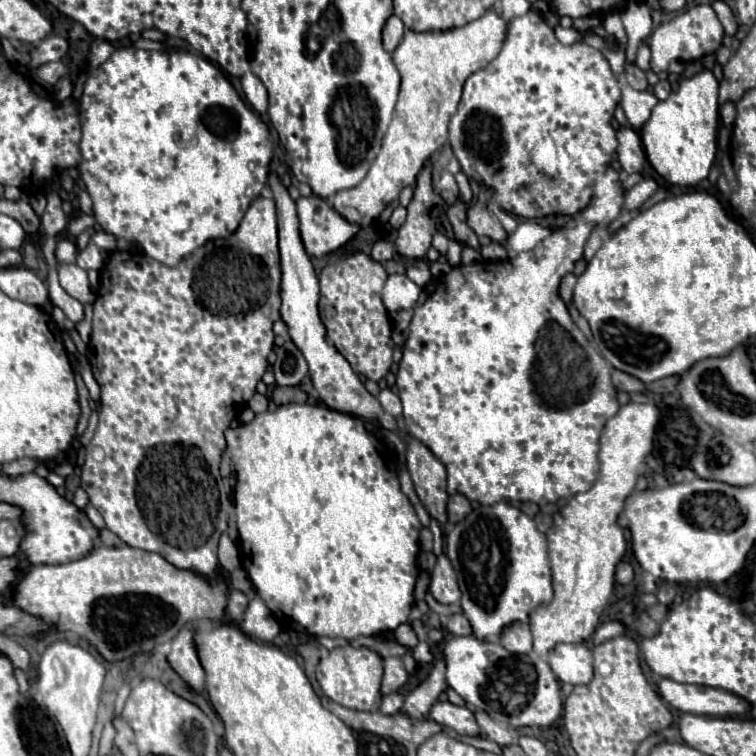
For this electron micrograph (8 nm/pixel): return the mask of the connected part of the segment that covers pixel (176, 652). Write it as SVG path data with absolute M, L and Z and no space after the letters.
M182 630L172 640L172 652L168 654L170 668L198 694L204 694L204 668L198 662L196 646L194 646L194 632Z

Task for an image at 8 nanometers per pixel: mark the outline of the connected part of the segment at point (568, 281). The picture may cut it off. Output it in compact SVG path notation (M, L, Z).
M572 272L562 278L562 282L560 282L560 296L562 296L564 302L572 302L572 288L574 288L574 284L576 284L576 276Z

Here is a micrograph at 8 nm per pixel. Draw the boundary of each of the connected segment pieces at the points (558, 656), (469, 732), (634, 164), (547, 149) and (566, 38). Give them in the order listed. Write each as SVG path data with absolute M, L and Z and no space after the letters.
M558 644L548 656L552 672L560 682L580 686L594 678L592 652L584 644Z
M450 702L434 704L432 720L456 732L458 736L482 736L482 730L478 728L474 712L470 712L468 708L454 706Z
M620 128L618 132L618 160L626 174L642 172L646 164L646 152L640 136L632 128Z
M548 140L544 146L534 148L532 158L534 158L534 162L538 164L540 170L550 174L552 178L556 176L556 146L554 146L554 142Z
M556 26L554 32L556 32L556 38L566 46L576 44L580 40L580 36L584 36L584 32L578 32L576 28L562 28L562 26Z

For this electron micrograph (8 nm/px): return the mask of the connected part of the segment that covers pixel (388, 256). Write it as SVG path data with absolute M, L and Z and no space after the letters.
M378 240L374 246L372 246L372 252L370 256L378 262L384 262L384 260L392 260L394 256L394 244L392 242L386 242L386 240Z

